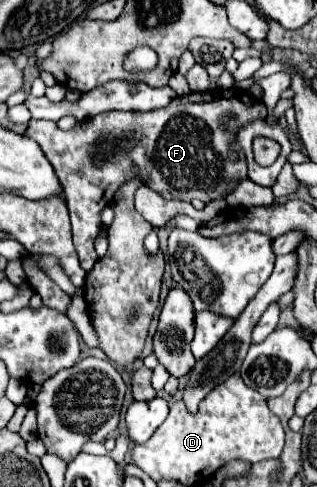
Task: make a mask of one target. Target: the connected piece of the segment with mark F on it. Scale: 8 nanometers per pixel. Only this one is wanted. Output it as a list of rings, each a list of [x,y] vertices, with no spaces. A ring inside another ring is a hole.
[[[219,88],[219,90],[207,92],[207,94],[193,92],[189,96],[173,100],[173,104],[169,104],[169,108],[159,108],[159,110],[149,110],[149,112],[119,112],[119,110],[101,112],[89,120],[79,122],[75,128],[71,128],[67,132],[59,130],[59,126],[51,120],[33,120],[31,118],[25,136],[35,140],[43,148],[47,160],[53,164],[53,168],[57,170],[57,176],[61,176],[61,182],[65,184],[67,208],[71,214],[71,228],[73,228],[73,244],[79,254],[81,268],[85,272],[89,272],[93,268],[93,264],[97,262],[93,242],[97,238],[97,232],[101,230],[99,212],[105,204],[112,205],[117,188],[129,180],[135,164],[139,166],[139,172],[145,178],[145,184],[149,188],[153,188],[155,192],[159,192],[163,198],[169,198],[169,200],[177,198],[177,200],[185,200],[185,202],[199,198],[205,204],[211,200],[217,200],[217,198],[225,198],[227,194],[231,194],[237,188],[237,184],[241,180],[247,178],[245,156],[243,156],[241,148],[235,144],[234,135],[247,122],[265,118],[265,116],[267,116],[267,106],[261,100],[255,100],[253,96],[249,98],[241,90],[237,90],[237,94],[235,94],[233,88],[231,90]],[[224,114],[234,114],[234,117],[227,124],[221,124]],[[103,140],[107,142],[109,154],[113,154],[113,156],[107,156],[103,160],[103,164],[97,164],[95,146]],[[233,150],[237,152],[237,160],[231,160]]]

